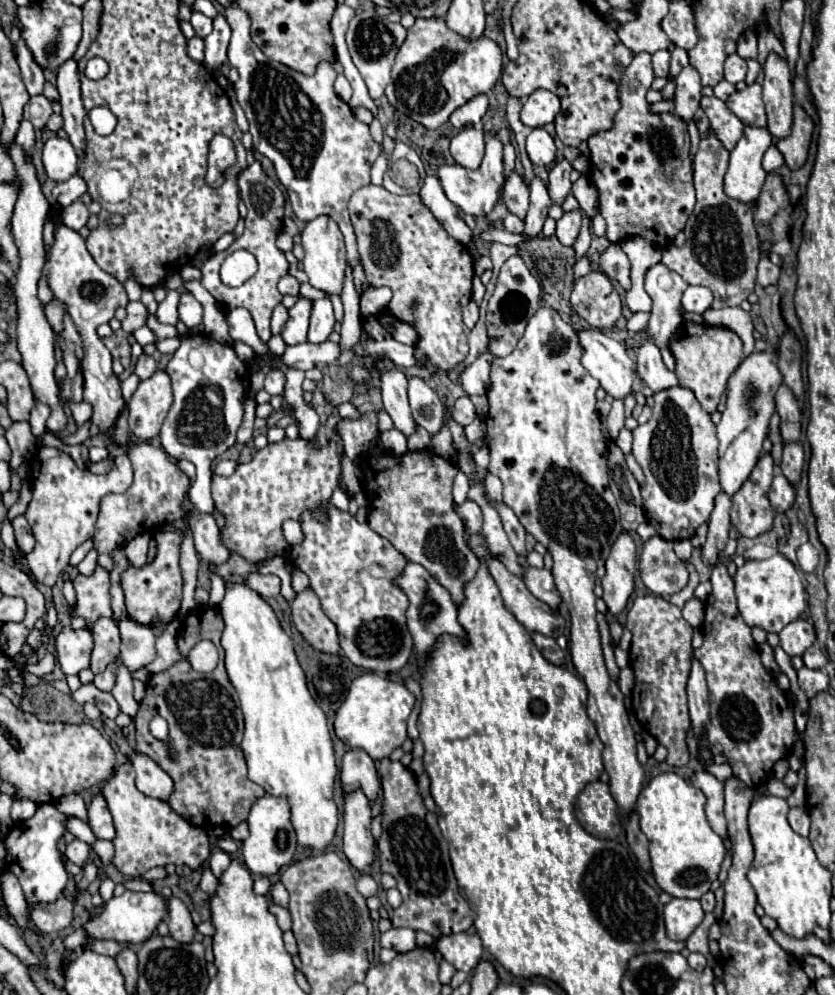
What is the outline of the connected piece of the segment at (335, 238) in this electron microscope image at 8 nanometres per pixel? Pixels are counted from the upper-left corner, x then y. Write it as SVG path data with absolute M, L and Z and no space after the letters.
M320 216L306 224L302 232L302 246L304 246L304 272L308 276L308 282L326 292L326 296L342 294L344 288L344 272L346 272L346 248L344 240L340 236L340 228L336 228L336 222L328 216Z

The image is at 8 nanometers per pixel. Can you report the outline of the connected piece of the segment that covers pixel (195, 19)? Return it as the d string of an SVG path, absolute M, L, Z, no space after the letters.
M194 12L190 18L190 24L196 30L196 36L200 36L200 38L204 38L212 32L212 18L204 16L202 12Z

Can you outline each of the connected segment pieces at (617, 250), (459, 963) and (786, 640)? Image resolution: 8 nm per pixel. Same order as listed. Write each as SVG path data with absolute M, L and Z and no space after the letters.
M610 244L598 258L601 271L614 282L618 282L625 291L631 288L630 262L622 252L620 244Z
M460 932L460 934L442 936L436 942L436 948L442 952L444 960L448 960L456 970L462 970L466 974L470 974L484 956L478 934Z
M794 620L780 632L780 646L788 656L802 656L806 648L810 648L816 640L814 626L808 620Z

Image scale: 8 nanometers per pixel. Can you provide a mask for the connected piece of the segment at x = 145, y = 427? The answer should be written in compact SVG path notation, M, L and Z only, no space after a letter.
M156 370L148 380L142 380L128 404L128 424L140 442L158 436L160 426L172 404L170 376Z

